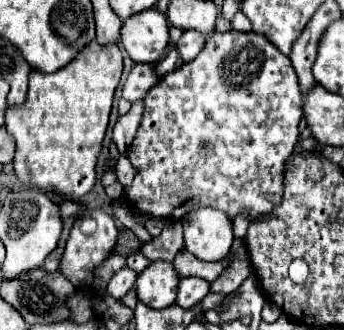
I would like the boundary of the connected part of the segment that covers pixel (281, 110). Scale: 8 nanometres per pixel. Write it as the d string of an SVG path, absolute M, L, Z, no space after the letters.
M233 29L215 33L201 51L193 61L167 73L143 99L143 117L127 151L137 175L123 197L137 213L153 217L181 219L201 207L213 207L229 219L247 211L249 221L257 221L281 203L283 167L299 141L303 93L289 57L279 53L263 35Z

